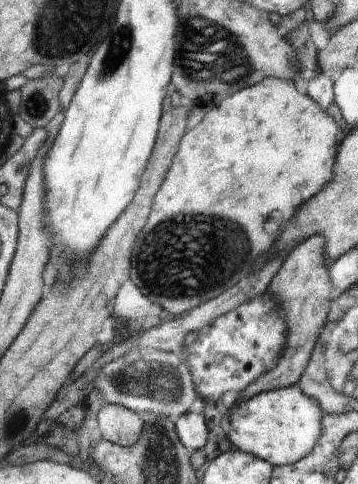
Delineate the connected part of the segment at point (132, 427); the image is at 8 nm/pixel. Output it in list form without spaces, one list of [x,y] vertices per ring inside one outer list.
[[[106,403],[97,415],[101,439],[119,446],[129,447],[138,443],[145,429],[145,422],[137,413],[122,405]]]

